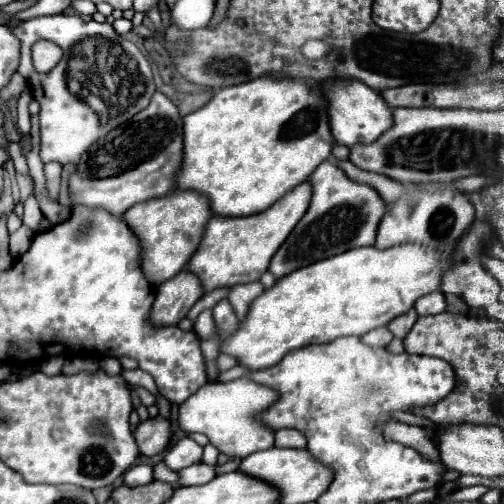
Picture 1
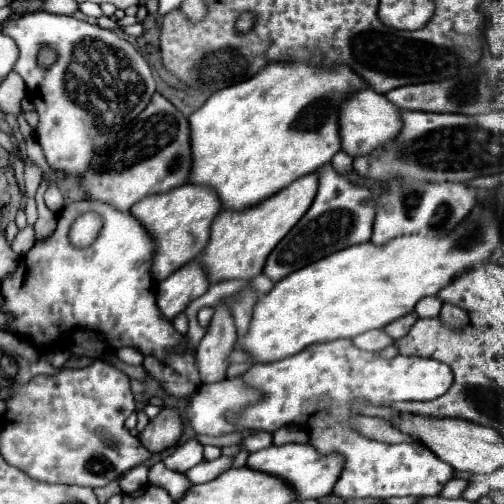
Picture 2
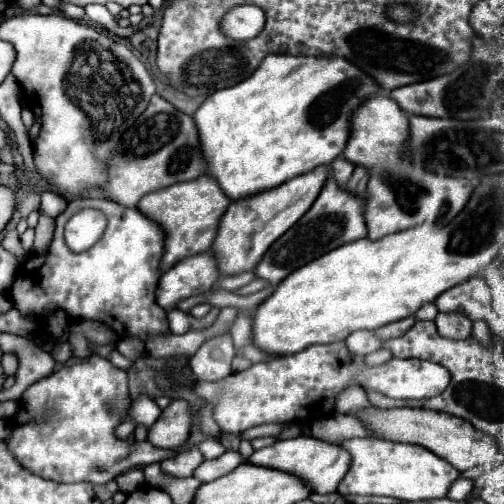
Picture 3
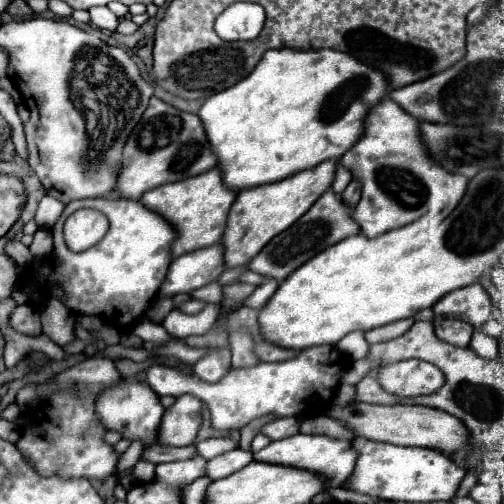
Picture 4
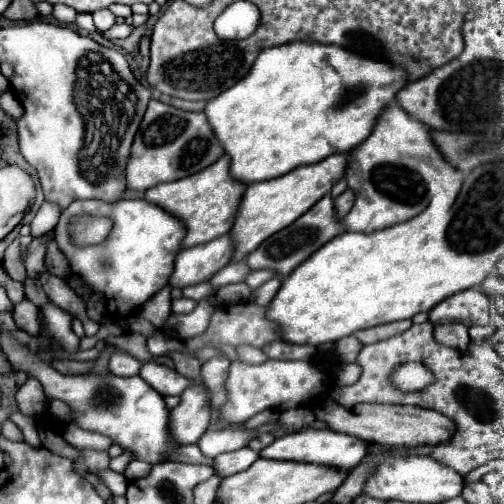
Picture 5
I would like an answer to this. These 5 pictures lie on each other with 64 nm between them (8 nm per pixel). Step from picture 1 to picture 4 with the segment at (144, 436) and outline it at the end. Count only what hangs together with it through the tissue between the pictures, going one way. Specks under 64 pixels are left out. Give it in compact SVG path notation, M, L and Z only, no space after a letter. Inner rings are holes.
M184 394L164 412L158 442L166 446L188 446L196 440L202 426L202 402L192 394Z

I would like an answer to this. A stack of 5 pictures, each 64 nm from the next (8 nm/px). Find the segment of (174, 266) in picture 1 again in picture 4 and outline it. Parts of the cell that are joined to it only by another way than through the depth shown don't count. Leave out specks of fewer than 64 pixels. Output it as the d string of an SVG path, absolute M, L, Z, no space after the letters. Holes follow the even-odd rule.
M214 166L212 170L208 170L196 178L178 180L172 184L164 184L160 188L152 188L140 198L140 202L144 202L150 210L162 214L176 228L178 238L172 244L174 258L182 256L190 250L212 246L222 238L226 220L228 220L228 210L236 200L236 192L224 184L220 174L222 174L220 166Z

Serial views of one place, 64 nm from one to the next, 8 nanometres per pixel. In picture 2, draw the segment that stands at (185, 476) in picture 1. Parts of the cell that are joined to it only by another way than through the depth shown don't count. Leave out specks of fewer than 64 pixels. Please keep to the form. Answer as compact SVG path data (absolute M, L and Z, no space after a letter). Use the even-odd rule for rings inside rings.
M220 456L220 458L212 460L212 462L206 462L206 460L204 460L204 462L196 464L194 468L190 468L190 472L186 472L186 476L188 476L194 484L210 482L210 480L218 478L222 472L230 470L230 468L232 468L232 462L234 462L234 458L230 458L230 456Z

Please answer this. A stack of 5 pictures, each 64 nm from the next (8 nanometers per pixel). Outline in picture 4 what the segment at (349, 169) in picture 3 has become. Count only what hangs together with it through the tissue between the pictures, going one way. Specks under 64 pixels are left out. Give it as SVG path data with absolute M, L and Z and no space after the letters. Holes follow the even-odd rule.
M339 164L331 188L333 188L333 191L336 194L340 195L348 186L351 179L352 175L350 172L346 170L346 168L344 168L341 164Z

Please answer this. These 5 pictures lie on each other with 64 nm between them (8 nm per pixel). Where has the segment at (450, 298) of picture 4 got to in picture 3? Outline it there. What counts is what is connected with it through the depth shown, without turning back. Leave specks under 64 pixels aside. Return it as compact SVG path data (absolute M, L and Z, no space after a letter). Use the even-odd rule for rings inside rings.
M476 276L464 284L458 284L436 298L440 312L460 312L474 320L484 320L492 310L492 292L482 276Z

